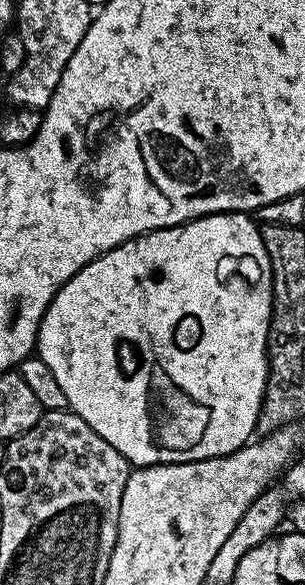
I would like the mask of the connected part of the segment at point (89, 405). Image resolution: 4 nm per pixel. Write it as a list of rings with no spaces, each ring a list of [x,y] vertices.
[[[244,212],[207,214],[201,218],[183,222],[180,226],[165,226],[162,230],[150,230],[146,234],[140,234],[136,238],[126,240],[121,246],[114,247],[113,250],[107,250],[105,254],[101,254],[93,262],[87,262],[67,284],[60,288],[58,293],[52,298],[52,303],[46,308],[36,333],[35,353],[44,361],[46,368],[50,368],[50,372],[54,372],[54,380],[58,380],[62,392],[66,392],[68,409],[73,414],[77,414],[82,420],[86,420],[86,424],[90,424],[90,428],[94,428],[94,432],[98,432],[98,436],[102,436],[102,440],[106,440],[106,444],[118,448],[120,455],[133,467],[161,466],[167,462],[197,462],[207,458],[221,458],[238,448],[248,445],[250,439],[256,434],[258,412],[262,408],[262,400],[266,392],[266,384],[268,383],[268,332],[271,328],[272,269],[270,268],[270,256],[266,252],[266,244],[262,244],[262,236],[260,235],[260,226],[257,219]]]

